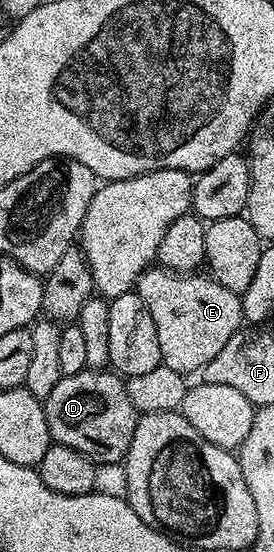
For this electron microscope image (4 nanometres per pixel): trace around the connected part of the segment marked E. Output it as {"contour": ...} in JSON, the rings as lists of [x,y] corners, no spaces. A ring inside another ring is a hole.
{"contour":[[[151,267],[138,276],[136,286],[140,299],[144,299],[144,307],[148,307],[148,315],[152,315],[152,323],[156,323],[156,339],[160,339],[162,364],[183,375],[201,374],[202,368],[216,359],[216,354],[226,346],[228,339],[232,339],[232,335],[236,335],[236,331],[244,325],[241,296],[228,291],[228,287],[209,275],[198,276],[202,275],[171,273],[168,269]]]}

